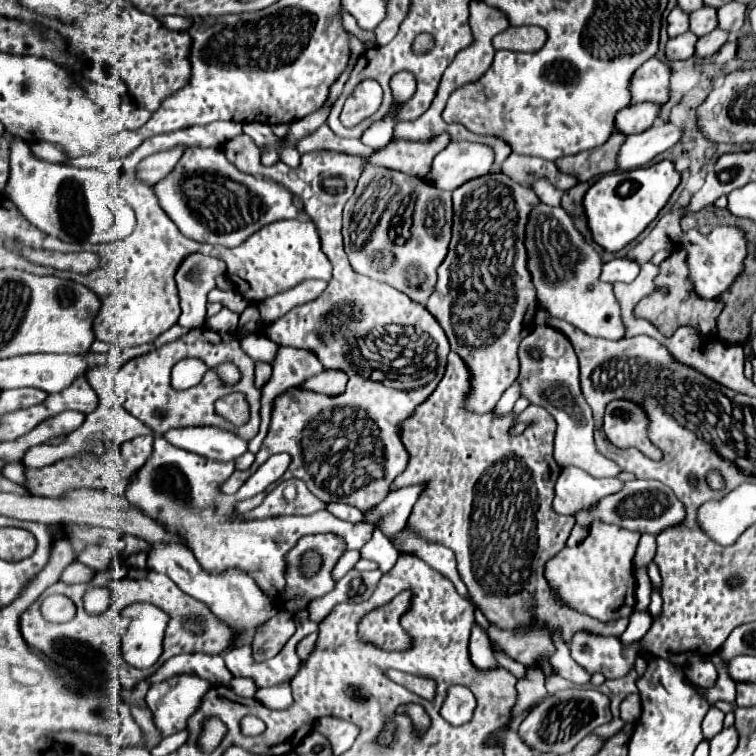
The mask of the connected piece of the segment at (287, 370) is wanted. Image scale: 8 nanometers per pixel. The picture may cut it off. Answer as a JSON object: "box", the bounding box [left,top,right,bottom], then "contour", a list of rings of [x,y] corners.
{"box":[248,346,324,454],"contour":[[[280,346],[272,364],[272,376],[266,382],[266,386],[262,386],[262,414],[260,414],[260,432],[248,442],[248,450],[252,454],[256,454],[260,450],[260,444],[268,432],[268,424],[270,424],[270,412],[272,412],[272,400],[282,394],[284,390],[292,388],[292,386],[300,386],[302,382],[306,382],[308,378],[320,374],[324,370],[324,366],[320,364],[320,360],[302,348],[290,348],[290,346]]]}

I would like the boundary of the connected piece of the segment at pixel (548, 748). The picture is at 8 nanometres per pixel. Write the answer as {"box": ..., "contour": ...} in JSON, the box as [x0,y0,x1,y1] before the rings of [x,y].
{"box":[518,688,612,754],"contour":[[[574,688],[574,690],[562,690],[552,696],[548,696],[544,702],[540,702],[536,708],[528,712],[528,716],[522,720],[518,734],[530,746],[536,754],[552,752],[552,754],[568,754],[574,750],[574,746],[592,734],[592,730],[600,724],[606,724],[612,720],[610,712],[610,698],[594,688]]]}

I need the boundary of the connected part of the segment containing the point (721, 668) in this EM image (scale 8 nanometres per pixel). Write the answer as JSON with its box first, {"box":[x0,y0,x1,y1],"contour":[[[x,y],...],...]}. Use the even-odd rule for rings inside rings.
{"box":[686,654,734,704],"contour":[[[718,654],[711,656],[711,660],[718,670],[718,682],[712,688],[700,688],[696,684],[692,684],[690,680],[686,680],[688,686],[692,686],[702,698],[706,698],[710,704],[718,702],[718,700],[726,700],[726,702],[734,702],[734,682],[730,682],[730,674],[728,674],[728,664],[718,658]]]}

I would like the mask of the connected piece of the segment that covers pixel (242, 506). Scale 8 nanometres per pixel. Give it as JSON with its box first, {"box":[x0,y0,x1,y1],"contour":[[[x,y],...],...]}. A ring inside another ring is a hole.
{"box":[236,490,266,514],"contour":[[[264,490],[264,492],[260,492],[260,494],[256,494],[256,496],[254,496],[254,498],[250,498],[250,500],[242,500],[242,502],[238,502],[238,504],[236,504],[236,510],[240,510],[242,514],[250,512],[252,508],[256,508],[256,506],[264,500],[264,494],[266,494],[266,490]]]}

